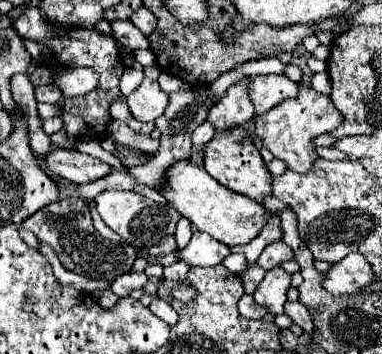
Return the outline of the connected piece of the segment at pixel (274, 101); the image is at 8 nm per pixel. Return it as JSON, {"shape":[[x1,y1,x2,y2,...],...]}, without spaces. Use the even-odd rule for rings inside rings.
{"shape":[[258,75,250,79,250,101,254,113,266,113,284,99,290,99,298,93,298,83,292,83,284,75]]}

